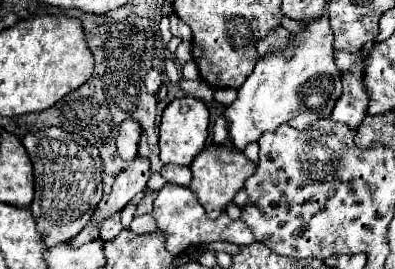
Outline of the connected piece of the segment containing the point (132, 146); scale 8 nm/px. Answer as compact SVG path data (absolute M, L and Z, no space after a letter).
M128 118L120 124L120 134L118 134L116 146L118 146L118 154L120 154L122 160L126 160L126 162L134 160L134 156L138 154L140 134L142 134L142 128L138 126L136 120Z

